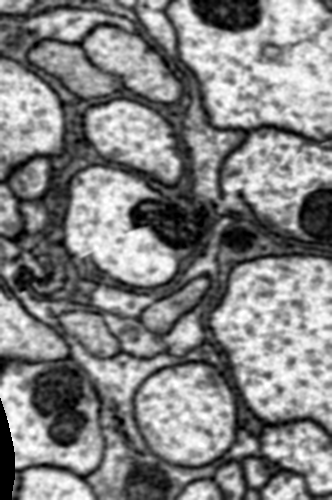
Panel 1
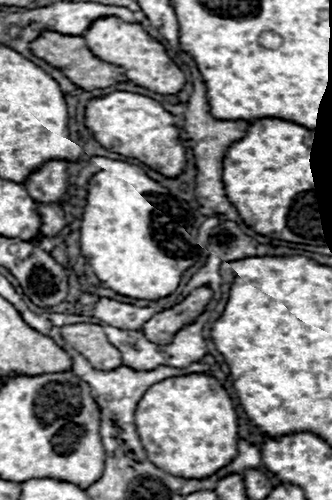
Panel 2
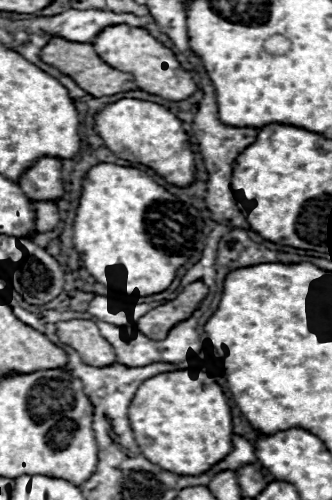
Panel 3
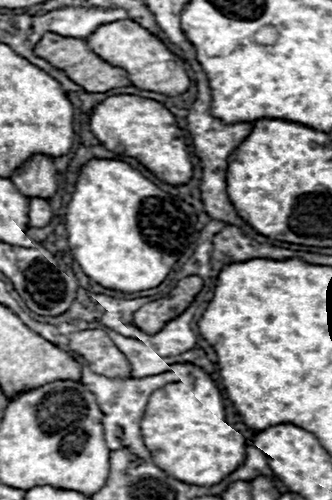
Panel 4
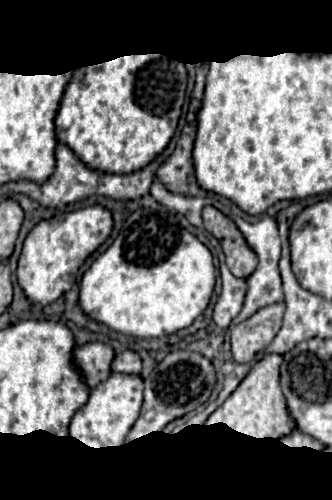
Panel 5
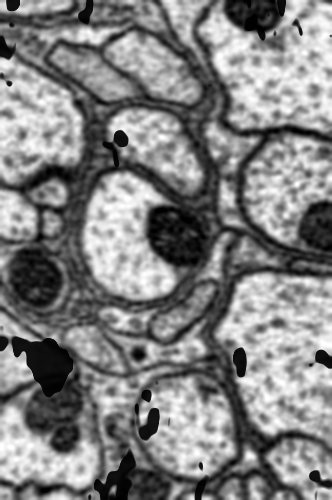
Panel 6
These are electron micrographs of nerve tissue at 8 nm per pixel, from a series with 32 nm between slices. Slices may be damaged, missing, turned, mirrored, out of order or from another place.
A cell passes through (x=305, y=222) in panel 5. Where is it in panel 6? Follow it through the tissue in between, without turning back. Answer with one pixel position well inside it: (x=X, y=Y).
(x=187, y=424)

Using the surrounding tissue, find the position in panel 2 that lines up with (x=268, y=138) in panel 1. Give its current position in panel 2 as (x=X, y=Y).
(x=268, y=128)

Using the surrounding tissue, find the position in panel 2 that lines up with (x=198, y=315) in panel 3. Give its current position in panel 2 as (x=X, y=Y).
(x=206, y=320)

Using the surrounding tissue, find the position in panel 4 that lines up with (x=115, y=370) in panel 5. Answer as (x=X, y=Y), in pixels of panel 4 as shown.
(x=32, y=203)

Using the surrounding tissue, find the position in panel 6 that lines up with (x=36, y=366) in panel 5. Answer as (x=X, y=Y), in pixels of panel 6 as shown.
(x=38, y=131)

